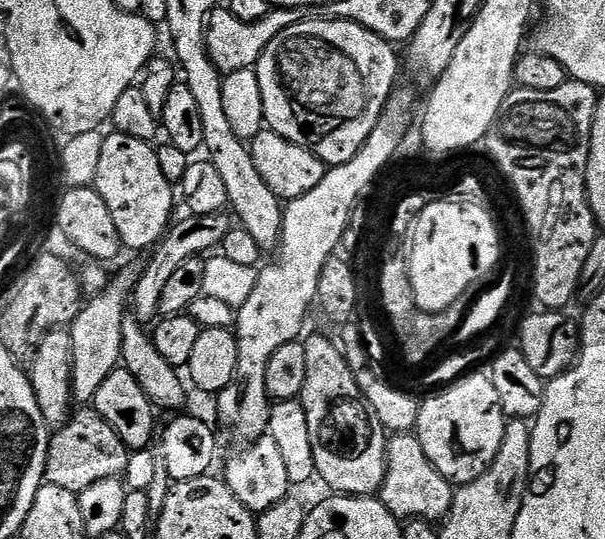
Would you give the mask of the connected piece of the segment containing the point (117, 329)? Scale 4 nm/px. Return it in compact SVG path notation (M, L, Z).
M133 271L112 275L102 292L94 293L69 326L71 334L71 395L74 403L87 406L94 401L105 378L120 367L123 355L123 322L129 312L129 297L134 293L137 276Z

